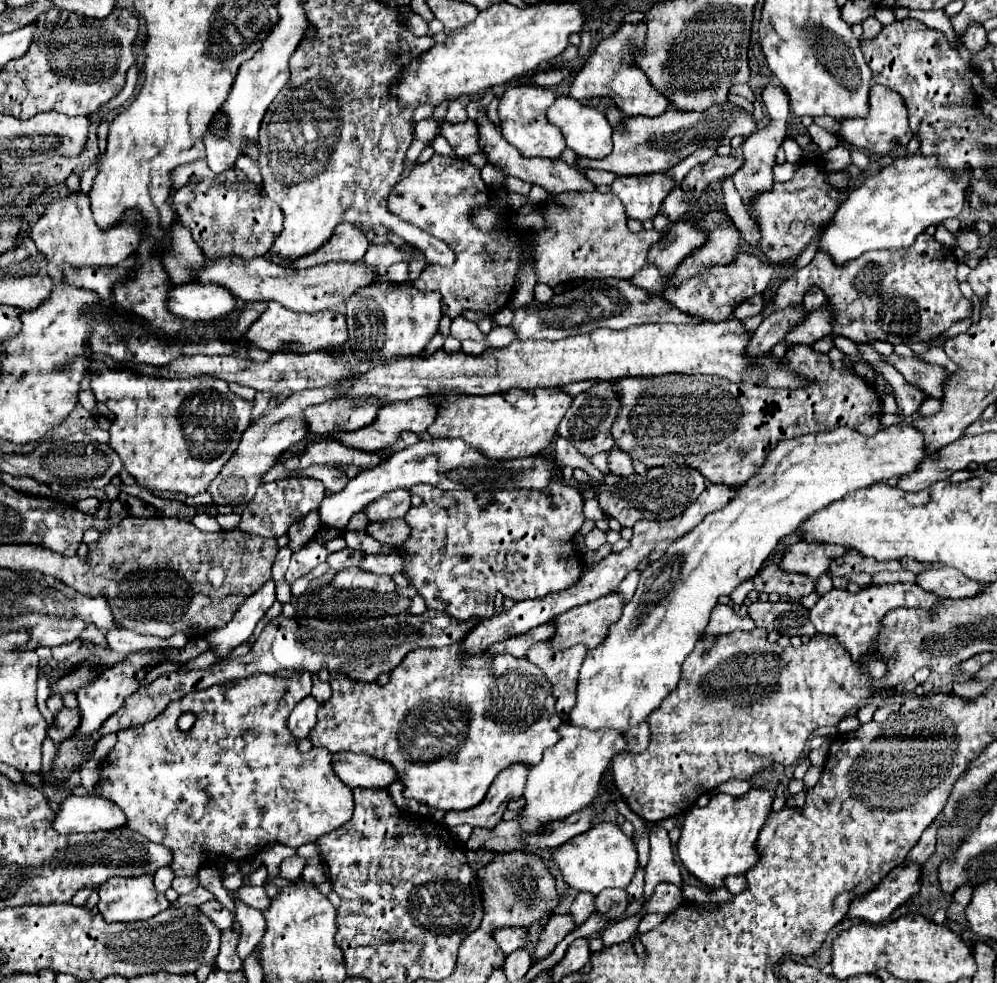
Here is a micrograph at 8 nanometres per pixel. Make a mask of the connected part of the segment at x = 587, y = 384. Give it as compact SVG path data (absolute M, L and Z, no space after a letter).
M590 380L590 381L581 381L581 382L577 382L577 383L571 383L571 384L564 386L564 389L567 393L569 393L571 395L577 395L579 393L588 391L597 382L599 382L599 381Z

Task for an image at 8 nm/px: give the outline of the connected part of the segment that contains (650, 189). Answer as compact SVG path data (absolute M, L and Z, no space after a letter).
M666 173L636 175L636 177L616 177L612 183L612 193L624 203L628 219L654 219L664 197L674 189L674 181Z

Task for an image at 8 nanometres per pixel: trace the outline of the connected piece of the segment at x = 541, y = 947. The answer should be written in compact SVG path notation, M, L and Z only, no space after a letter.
M570 913L552 915L548 925L544 927L544 931L540 933L540 941L536 945L536 959L542 959L542 957L550 955L550 951L556 947L556 943L562 941L574 929L576 929L576 923L574 923Z

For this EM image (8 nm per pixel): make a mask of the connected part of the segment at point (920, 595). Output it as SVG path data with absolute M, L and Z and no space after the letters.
M892 583L892 585L880 585L880 587L866 587L866 589L860 589L858 593L832 589L830 593L822 595L820 601L810 609L810 619L812 619L818 633L836 635L840 639L840 643L848 649L848 653L852 655L854 661L872 659L872 661L868 661L868 665L864 669L868 671L868 675L872 679L882 679L884 673L886 673L886 663L880 659L880 655L872 647L872 643L874 643L874 639L878 635L882 617L888 611L896 609L896 607L930 609L938 601L940 601L938 595L926 593L918 585L912 585L912 583Z

